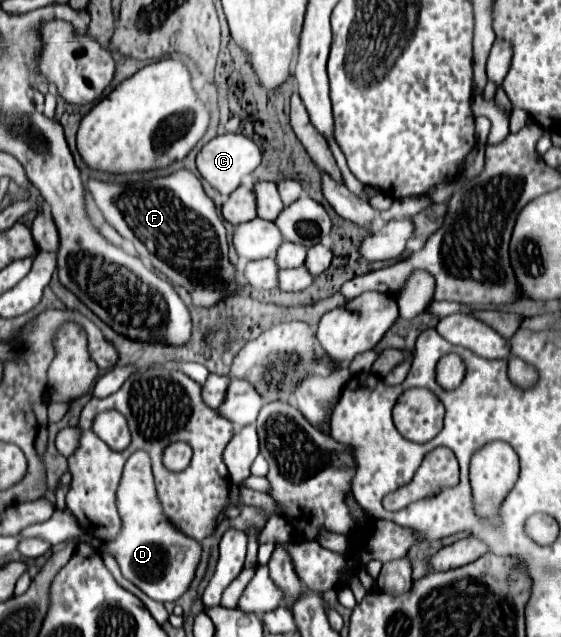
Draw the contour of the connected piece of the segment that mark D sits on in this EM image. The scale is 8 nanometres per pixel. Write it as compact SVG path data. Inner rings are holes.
M134 452L124 466L118 488L118 512L122 518L122 532L112 544L106 544L106 548L120 564L122 574L152 600L178 600L194 578L200 560L200 544L180 534L164 518L156 494L151 461L146 452Z

